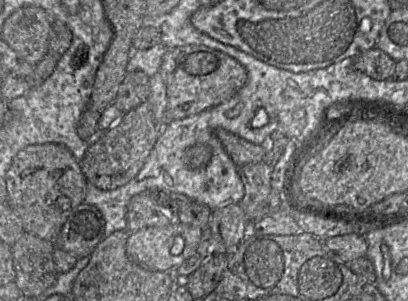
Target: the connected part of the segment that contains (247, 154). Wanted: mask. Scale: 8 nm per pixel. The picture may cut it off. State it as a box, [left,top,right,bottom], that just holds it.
[214,128,265,166]

